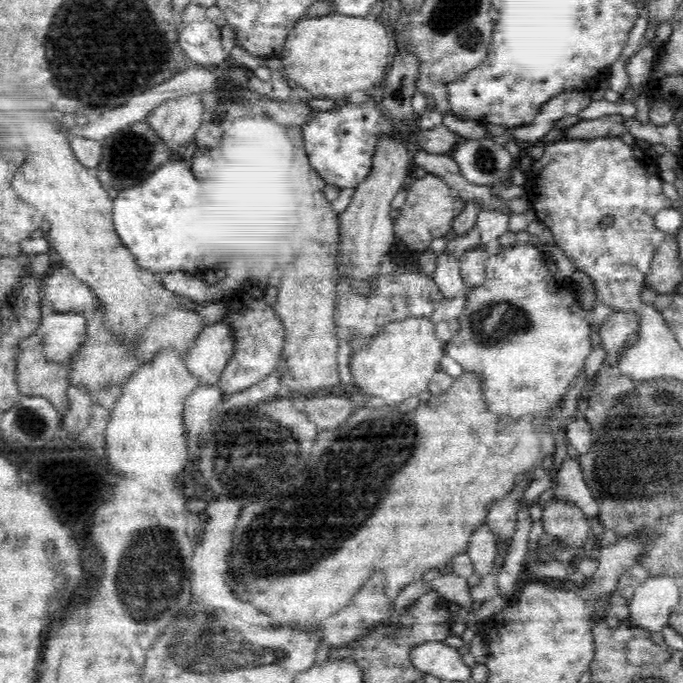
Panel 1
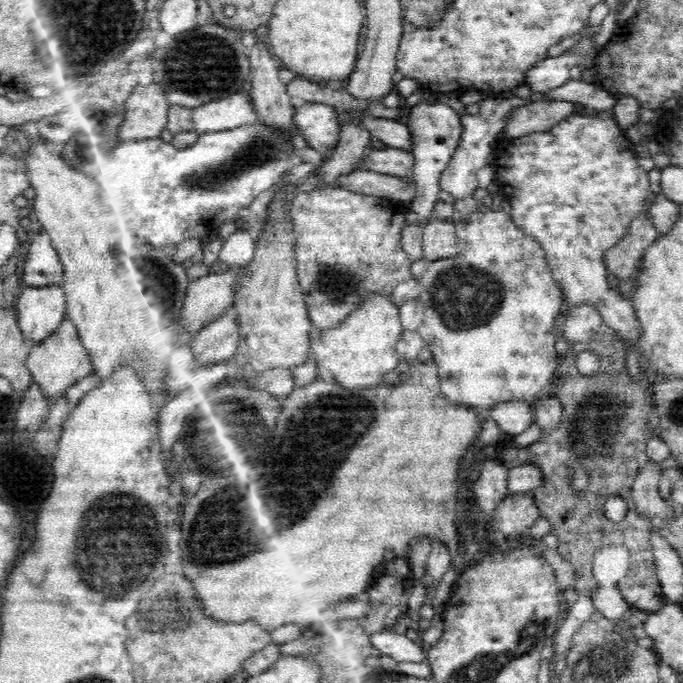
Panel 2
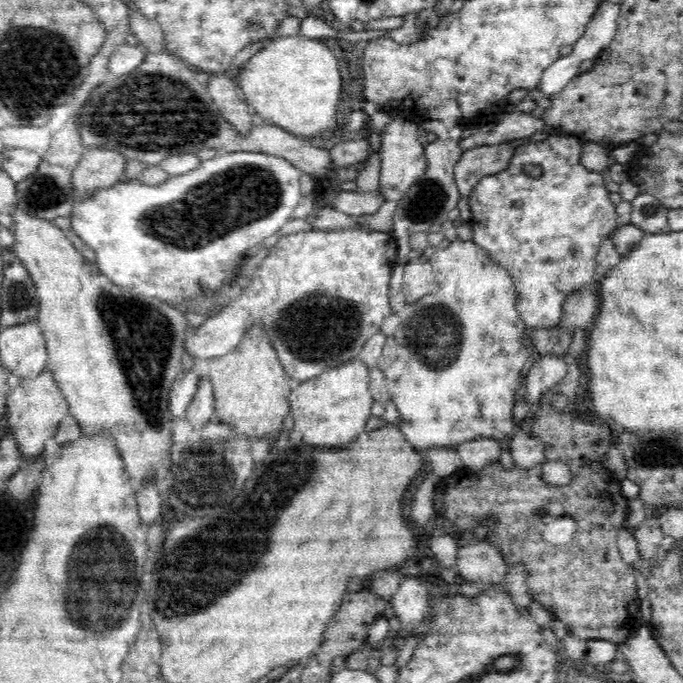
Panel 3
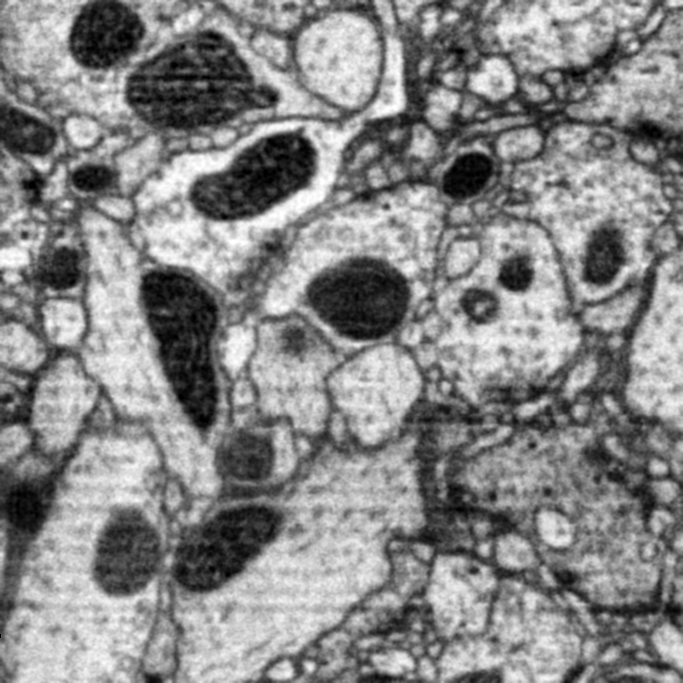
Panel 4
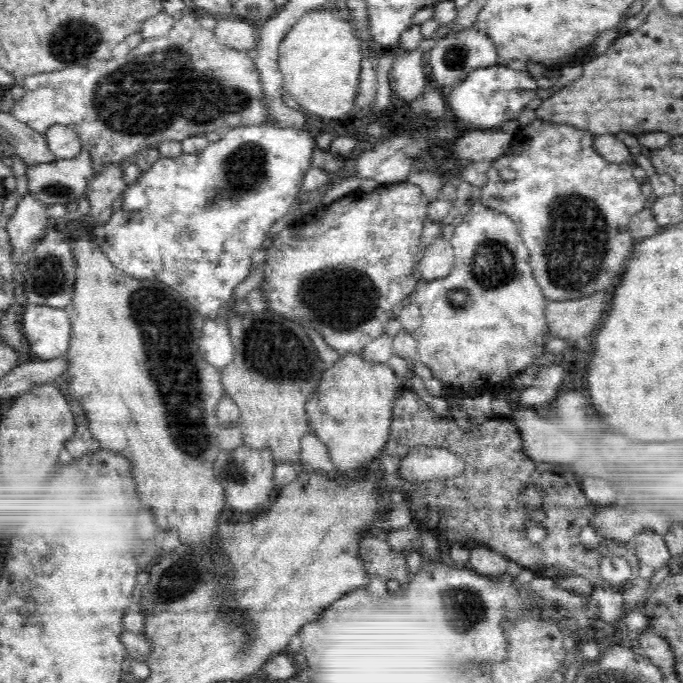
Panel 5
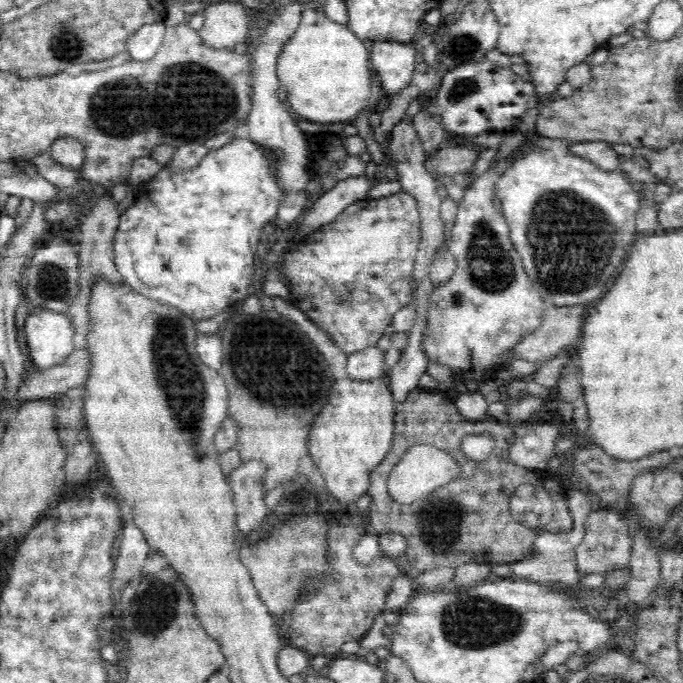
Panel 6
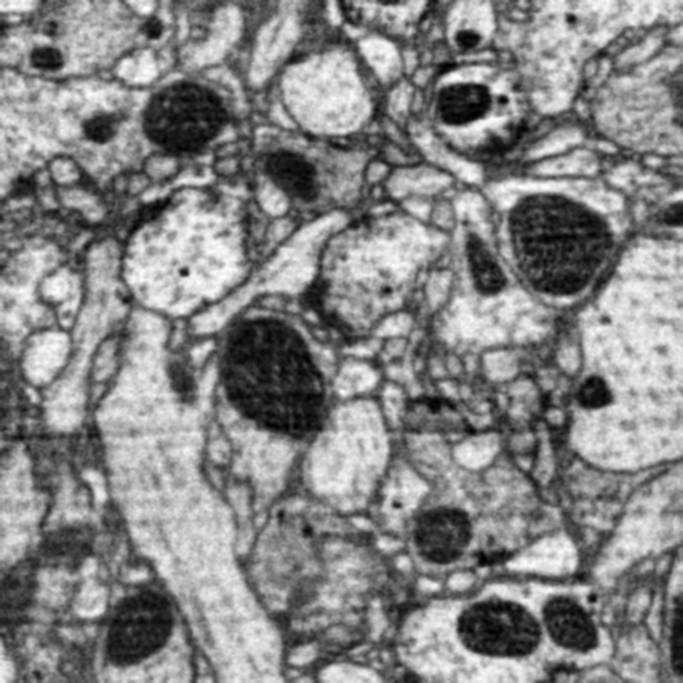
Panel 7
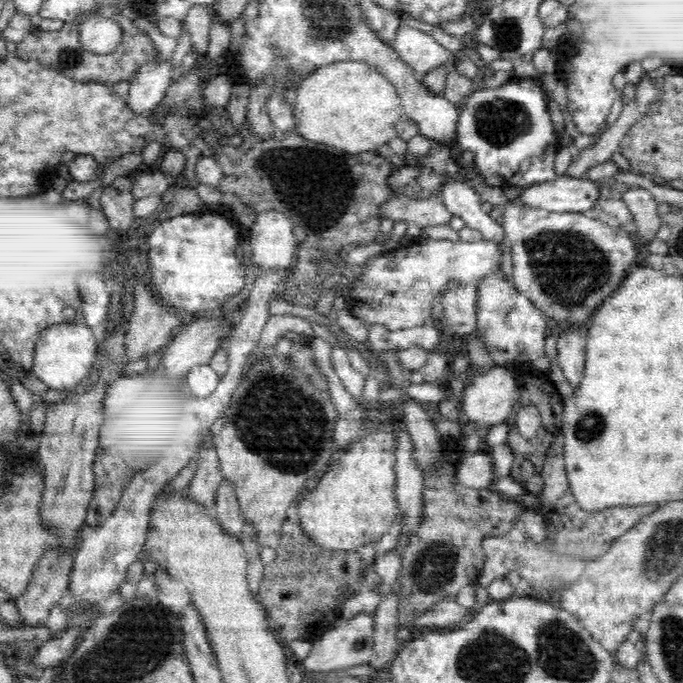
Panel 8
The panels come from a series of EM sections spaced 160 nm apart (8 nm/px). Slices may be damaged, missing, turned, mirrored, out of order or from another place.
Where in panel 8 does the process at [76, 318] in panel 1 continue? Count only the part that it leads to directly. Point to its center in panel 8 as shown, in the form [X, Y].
[65, 355]

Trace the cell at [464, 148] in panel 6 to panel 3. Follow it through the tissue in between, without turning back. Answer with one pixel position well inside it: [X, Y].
[477, 163]

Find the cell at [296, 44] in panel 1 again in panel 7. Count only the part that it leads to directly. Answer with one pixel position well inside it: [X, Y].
[326, 92]

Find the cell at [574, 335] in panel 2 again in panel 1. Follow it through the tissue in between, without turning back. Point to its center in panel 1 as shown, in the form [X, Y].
[614, 333]

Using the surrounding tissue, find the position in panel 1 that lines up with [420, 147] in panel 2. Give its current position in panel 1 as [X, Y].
[448, 177]

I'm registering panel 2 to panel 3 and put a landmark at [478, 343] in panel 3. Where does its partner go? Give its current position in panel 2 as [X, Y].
[509, 306]

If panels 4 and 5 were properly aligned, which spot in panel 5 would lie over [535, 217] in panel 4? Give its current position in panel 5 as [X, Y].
[513, 210]

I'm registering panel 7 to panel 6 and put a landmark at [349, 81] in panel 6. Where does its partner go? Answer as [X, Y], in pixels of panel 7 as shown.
[351, 93]

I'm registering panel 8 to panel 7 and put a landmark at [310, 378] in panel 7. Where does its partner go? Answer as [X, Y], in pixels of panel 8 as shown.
[321, 399]

